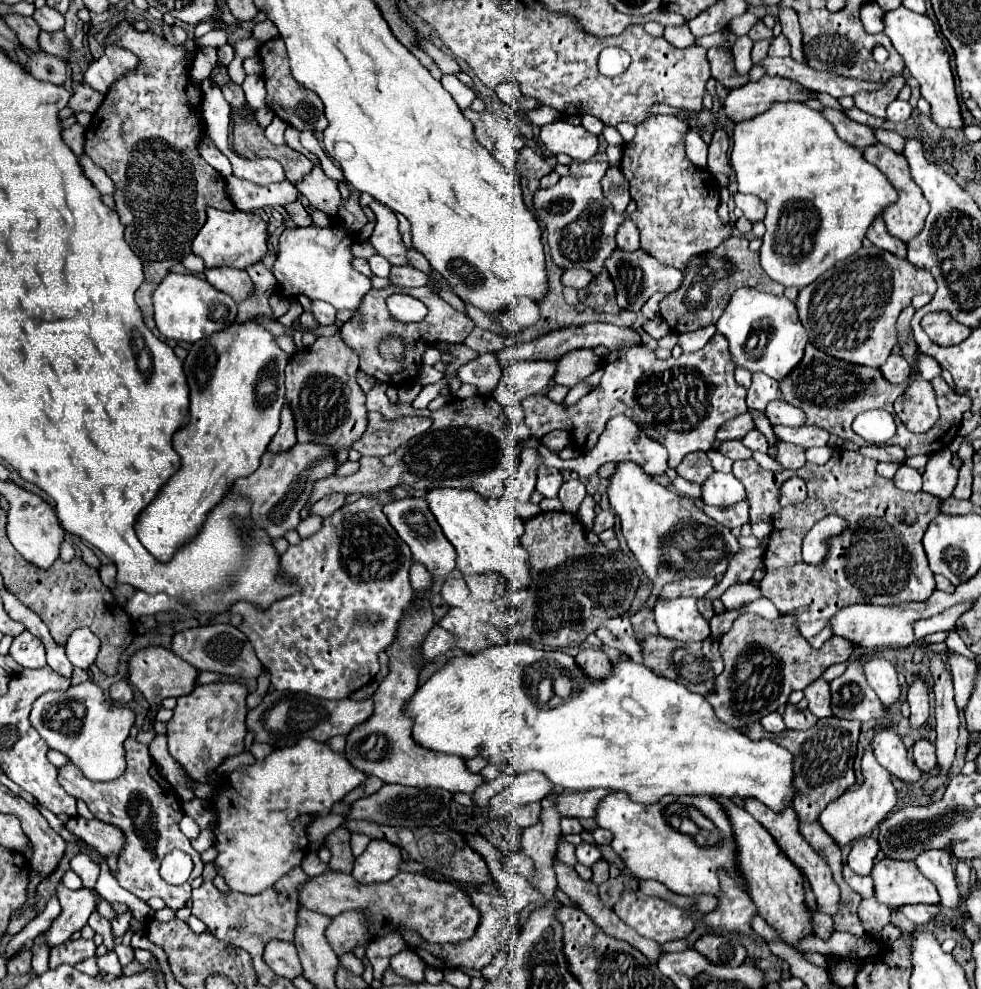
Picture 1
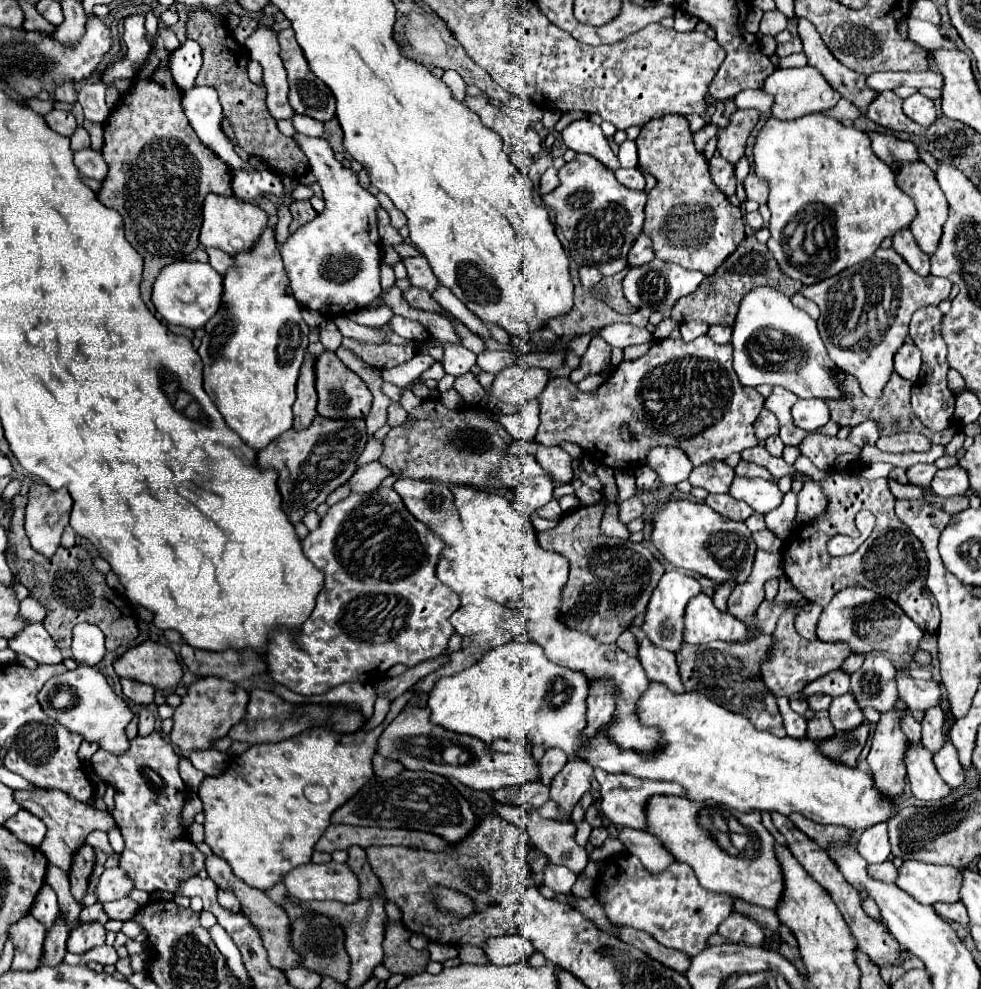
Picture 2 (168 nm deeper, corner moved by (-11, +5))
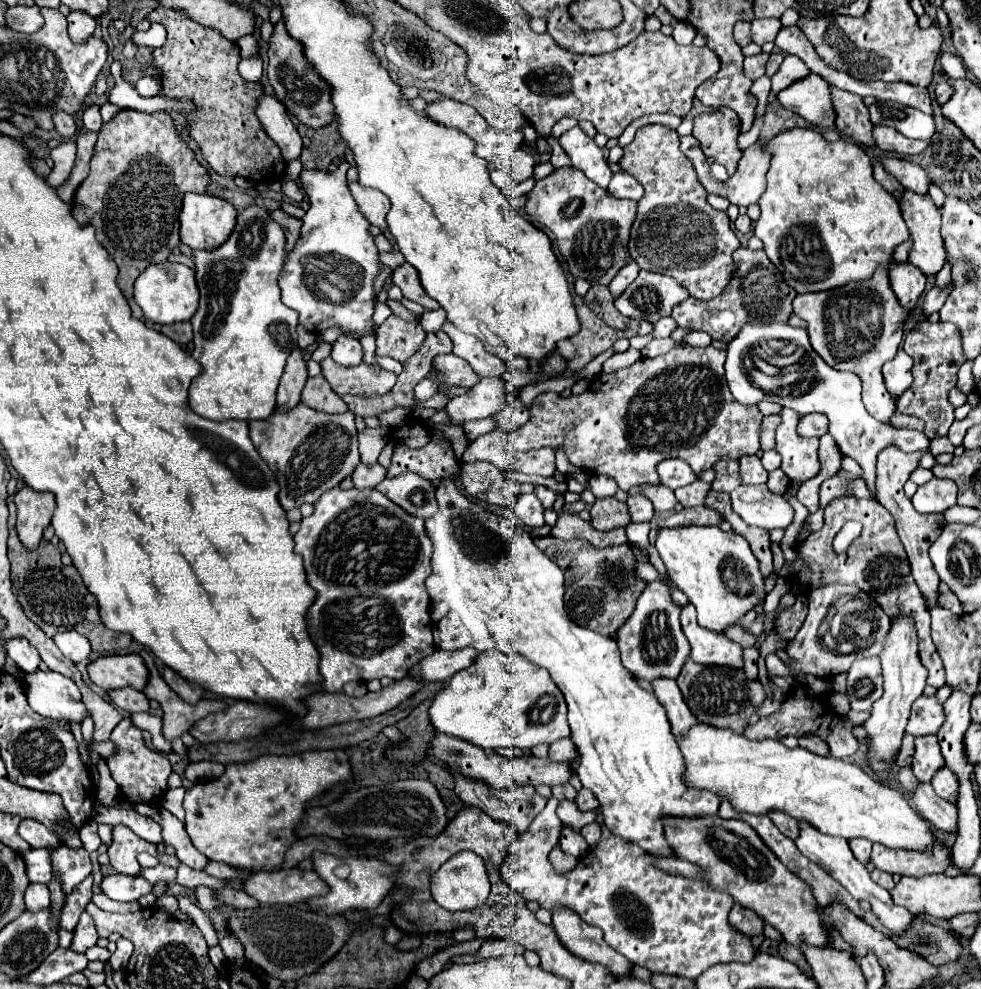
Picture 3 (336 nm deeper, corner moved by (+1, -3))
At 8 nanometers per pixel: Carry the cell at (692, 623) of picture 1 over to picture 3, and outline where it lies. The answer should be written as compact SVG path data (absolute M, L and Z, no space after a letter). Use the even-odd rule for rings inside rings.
M687 603L681 611L681 627L691 645L691 659L703 665L743 667L741 645L729 641L723 633L701 627L695 619L695 607Z

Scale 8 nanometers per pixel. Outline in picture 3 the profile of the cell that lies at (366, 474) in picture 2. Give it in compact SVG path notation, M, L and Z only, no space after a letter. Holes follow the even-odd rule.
M379 463L371 465L371 467L359 465L351 475L353 487L355 489L375 489L385 479L385 473L387 473L387 469L383 469Z

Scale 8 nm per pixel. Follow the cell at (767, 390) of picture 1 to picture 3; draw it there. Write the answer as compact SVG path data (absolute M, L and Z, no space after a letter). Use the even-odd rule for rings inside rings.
M787 407L779 413L781 423L775 431L775 449L781 455L781 469L791 481L807 481L819 471L819 459L817 459L817 447L819 439L815 437L799 437L795 431L795 425L799 421L799 415Z

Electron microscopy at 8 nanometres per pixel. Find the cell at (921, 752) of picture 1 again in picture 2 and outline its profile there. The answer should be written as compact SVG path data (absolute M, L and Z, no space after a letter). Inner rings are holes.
M947 741L947 745L935 753L933 757L933 763L939 771L939 775L943 777L943 781L951 787L951 789L957 789L963 781L965 781L965 775L963 775L963 767L957 759L957 753L955 753L955 747Z

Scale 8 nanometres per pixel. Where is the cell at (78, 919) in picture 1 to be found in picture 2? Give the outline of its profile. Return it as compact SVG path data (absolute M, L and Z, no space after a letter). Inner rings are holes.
M113 867L113 869L105 869L105 873L101 875L95 895L101 903L107 903L127 897L133 889L135 885L131 885L131 877L127 877L127 873L123 873L121 867Z

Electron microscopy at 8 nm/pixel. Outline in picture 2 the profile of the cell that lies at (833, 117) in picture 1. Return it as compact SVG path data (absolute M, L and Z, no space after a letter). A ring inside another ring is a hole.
M869 133L869 137L873 143L873 151L887 165L905 163L905 161L919 161L917 147L911 141L901 141L897 137L893 137L891 133Z

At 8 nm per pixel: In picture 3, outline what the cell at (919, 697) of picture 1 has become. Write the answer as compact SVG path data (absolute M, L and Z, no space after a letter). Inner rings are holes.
M937 735L915 737L915 755L913 755L913 773L919 781L931 781L935 769L943 767L945 761L939 751Z

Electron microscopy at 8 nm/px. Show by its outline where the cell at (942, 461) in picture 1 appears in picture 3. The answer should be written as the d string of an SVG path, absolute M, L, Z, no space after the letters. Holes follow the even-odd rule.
M933 477L931 481L917 489L911 501L919 513L943 513L945 509L955 505L955 497L957 497L955 481Z

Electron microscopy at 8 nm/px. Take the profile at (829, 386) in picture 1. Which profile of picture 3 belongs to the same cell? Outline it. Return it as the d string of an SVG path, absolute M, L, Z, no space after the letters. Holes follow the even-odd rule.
M895 409L893 417L891 417L891 425L895 425L895 427L899 428L923 431L925 423L917 417L903 415L903 413L899 413L899 409Z

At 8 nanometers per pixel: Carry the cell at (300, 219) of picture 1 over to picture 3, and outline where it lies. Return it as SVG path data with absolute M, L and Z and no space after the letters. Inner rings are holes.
M283 209L271 211L271 217L275 219L275 223L279 223L279 225L283 227L283 231L285 231L285 245L287 245L285 249L291 251L293 245L295 245L295 241L299 239L299 229L301 229L301 225L303 225L301 219L287 215Z

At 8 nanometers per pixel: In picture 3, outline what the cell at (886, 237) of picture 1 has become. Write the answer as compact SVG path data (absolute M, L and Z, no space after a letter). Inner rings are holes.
M891 259L889 263L889 277L891 277L891 287L899 299L899 303L905 309L915 309L919 297L925 291L925 275L915 269L915 265L911 265L909 261L905 263L897 263Z

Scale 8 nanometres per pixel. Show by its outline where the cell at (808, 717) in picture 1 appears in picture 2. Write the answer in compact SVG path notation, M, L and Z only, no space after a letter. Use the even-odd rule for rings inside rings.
M817 711L815 717L811 721L807 721L807 725L809 725L807 739L811 739L811 741L823 741L823 737L835 735L835 727L831 725L827 711Z

